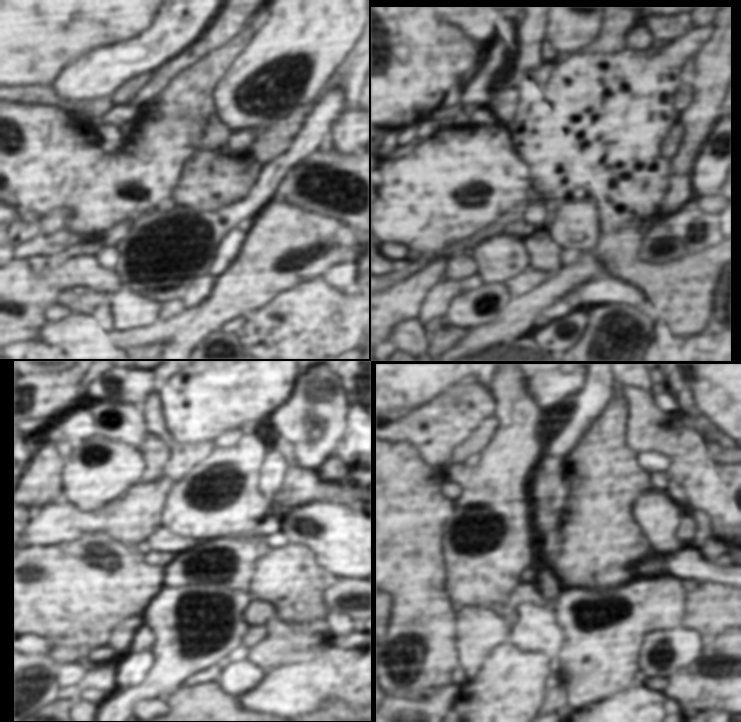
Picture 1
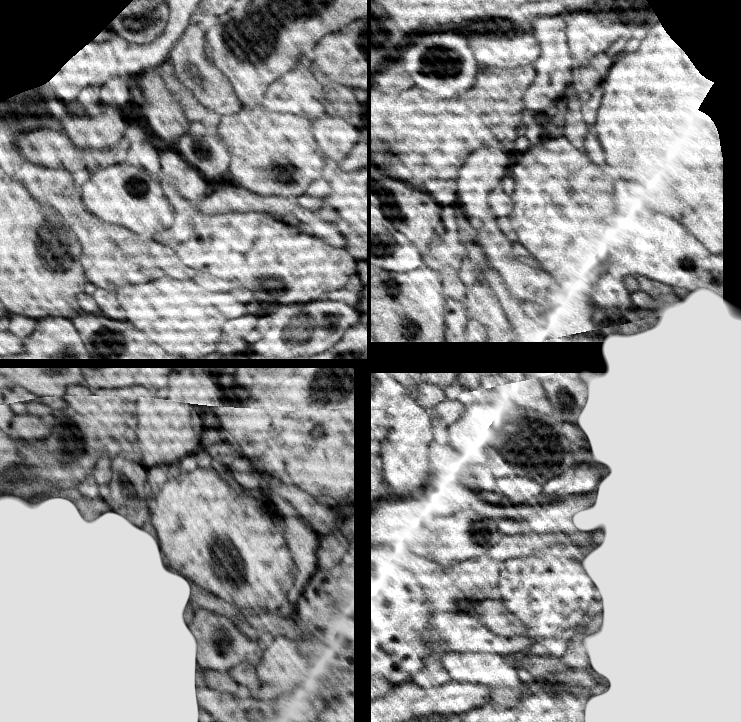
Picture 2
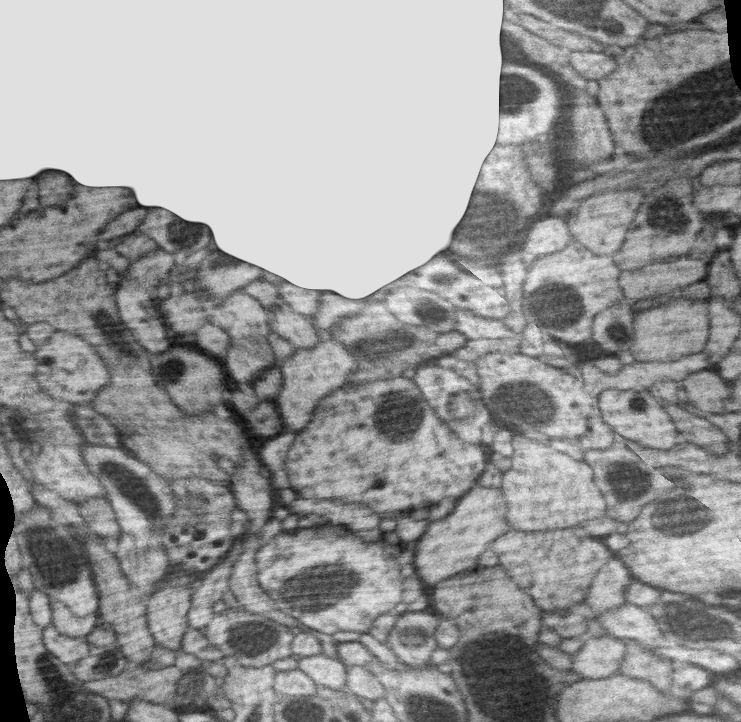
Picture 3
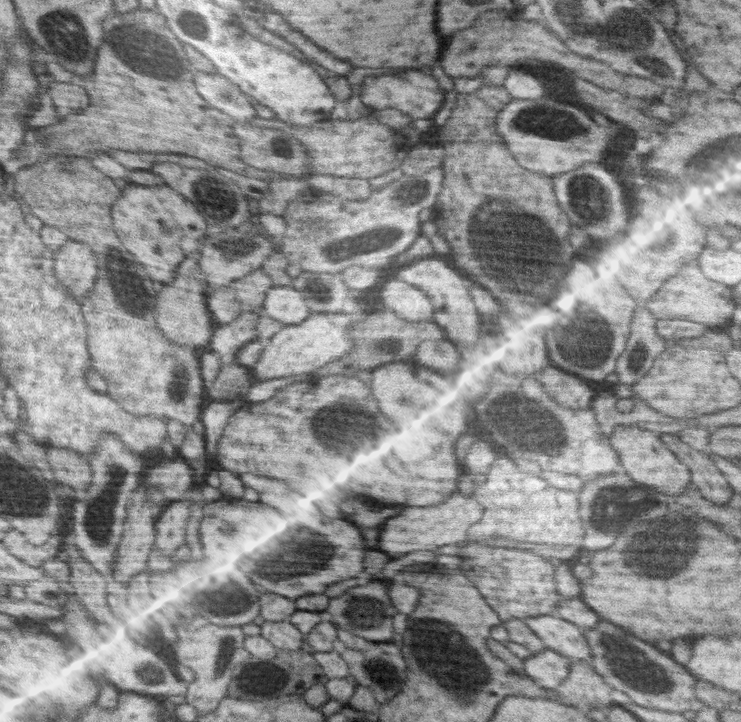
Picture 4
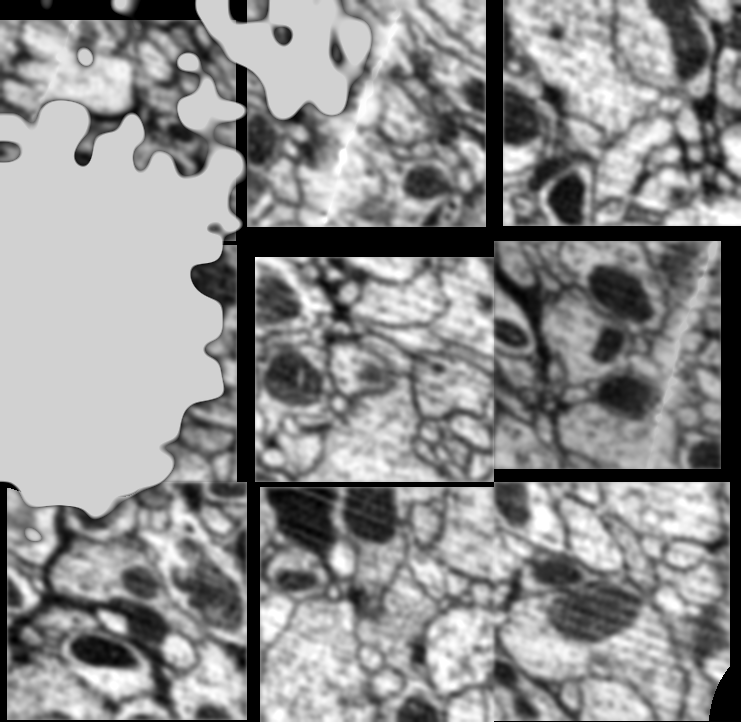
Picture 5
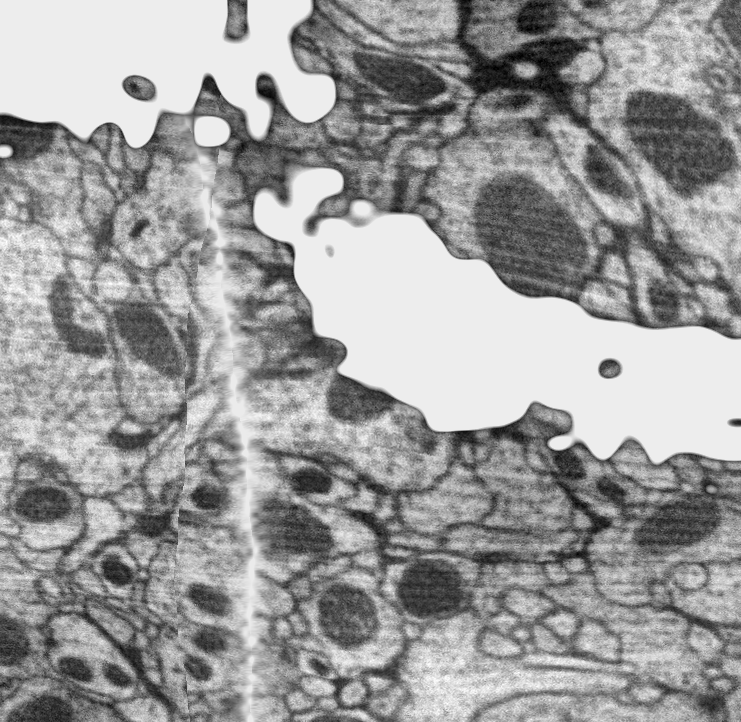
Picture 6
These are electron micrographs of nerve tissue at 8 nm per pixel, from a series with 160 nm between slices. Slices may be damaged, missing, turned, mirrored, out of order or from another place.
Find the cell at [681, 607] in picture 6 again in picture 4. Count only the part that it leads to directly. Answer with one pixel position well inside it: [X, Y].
[740, 665]

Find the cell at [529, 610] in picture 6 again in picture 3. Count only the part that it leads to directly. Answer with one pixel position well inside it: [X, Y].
[630, 622]

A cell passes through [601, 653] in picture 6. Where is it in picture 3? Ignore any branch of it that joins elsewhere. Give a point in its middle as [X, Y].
[641, 663]

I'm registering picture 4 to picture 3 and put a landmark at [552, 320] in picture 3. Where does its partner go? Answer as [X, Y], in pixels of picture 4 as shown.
[576, 352]

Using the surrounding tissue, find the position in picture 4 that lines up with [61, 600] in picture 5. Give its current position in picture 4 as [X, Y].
[469, 86]

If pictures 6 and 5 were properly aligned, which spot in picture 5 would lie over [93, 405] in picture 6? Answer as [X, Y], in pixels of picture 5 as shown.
[599, 40]

